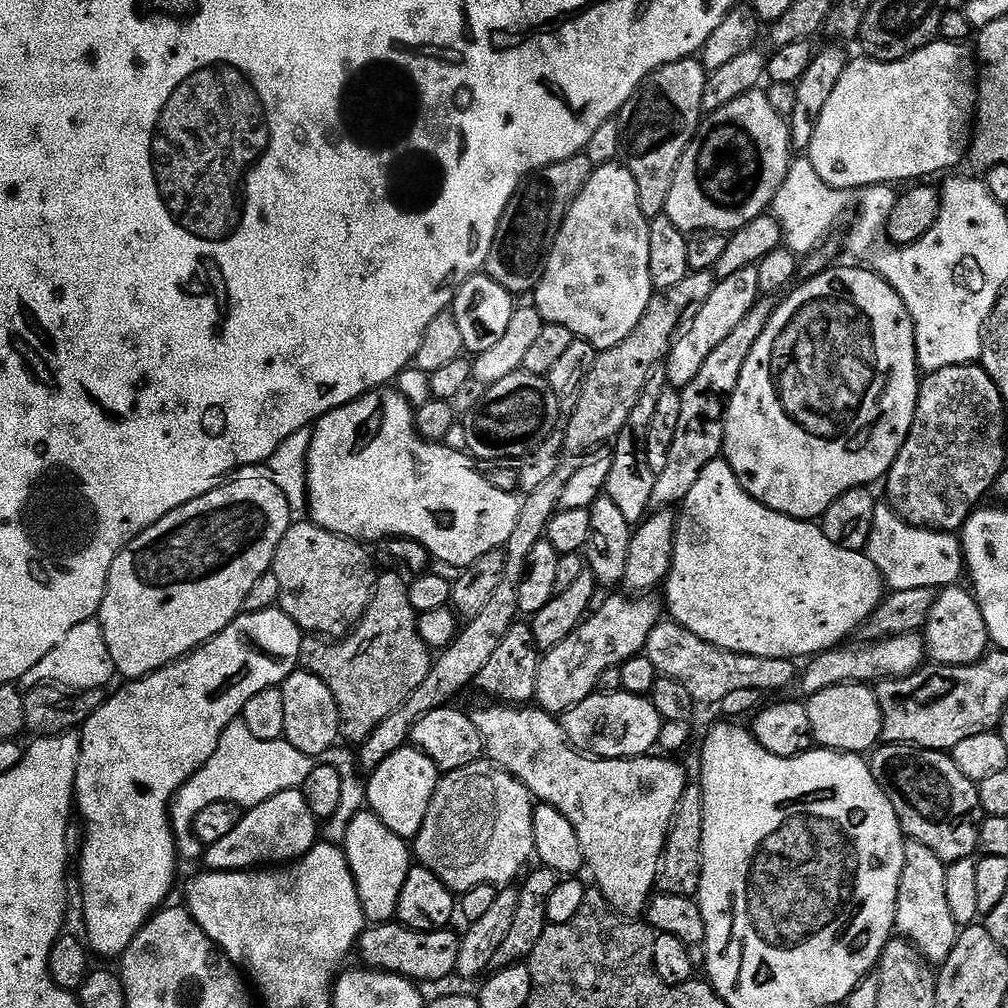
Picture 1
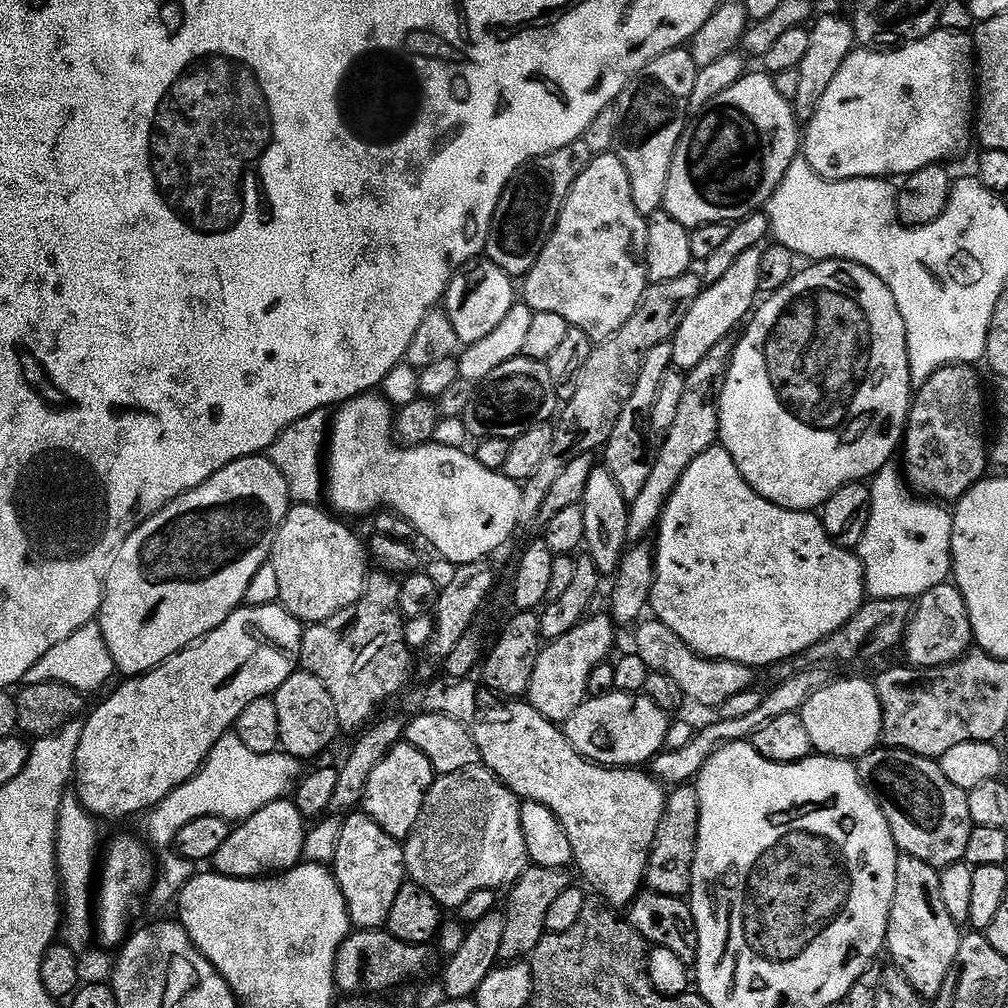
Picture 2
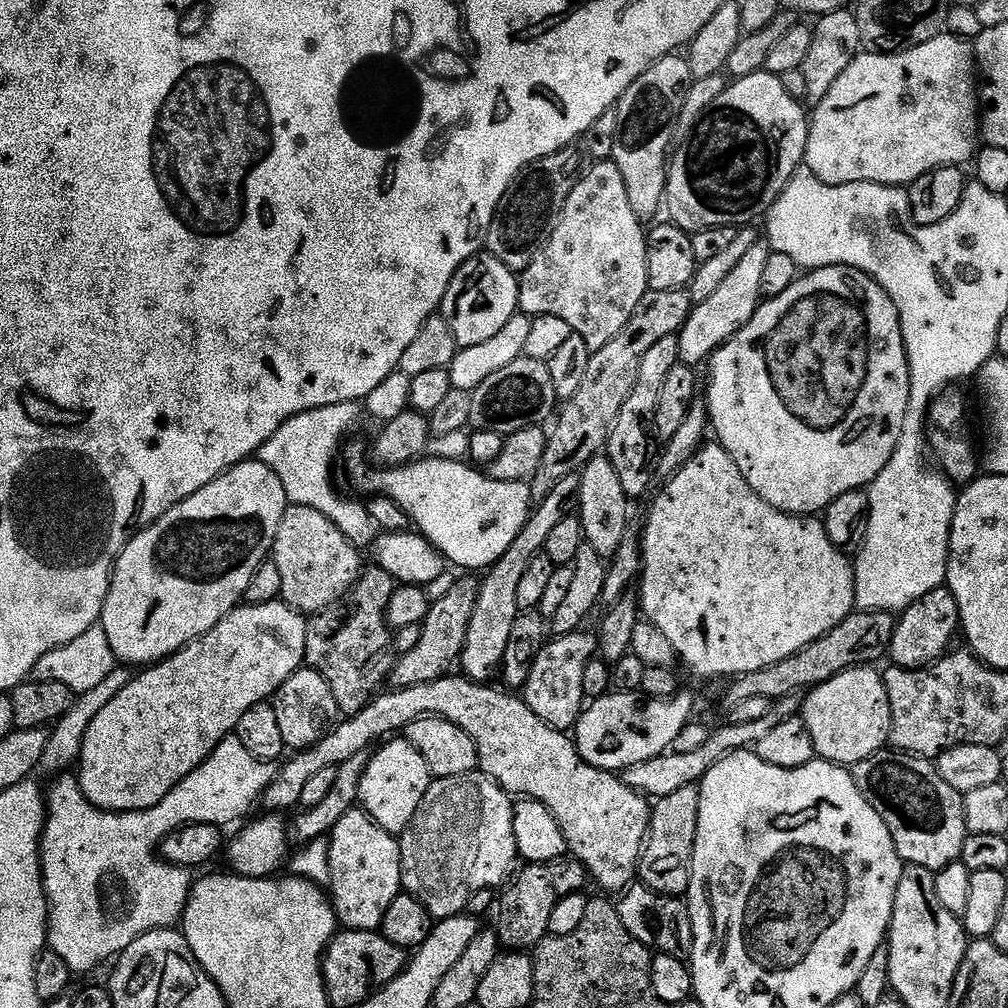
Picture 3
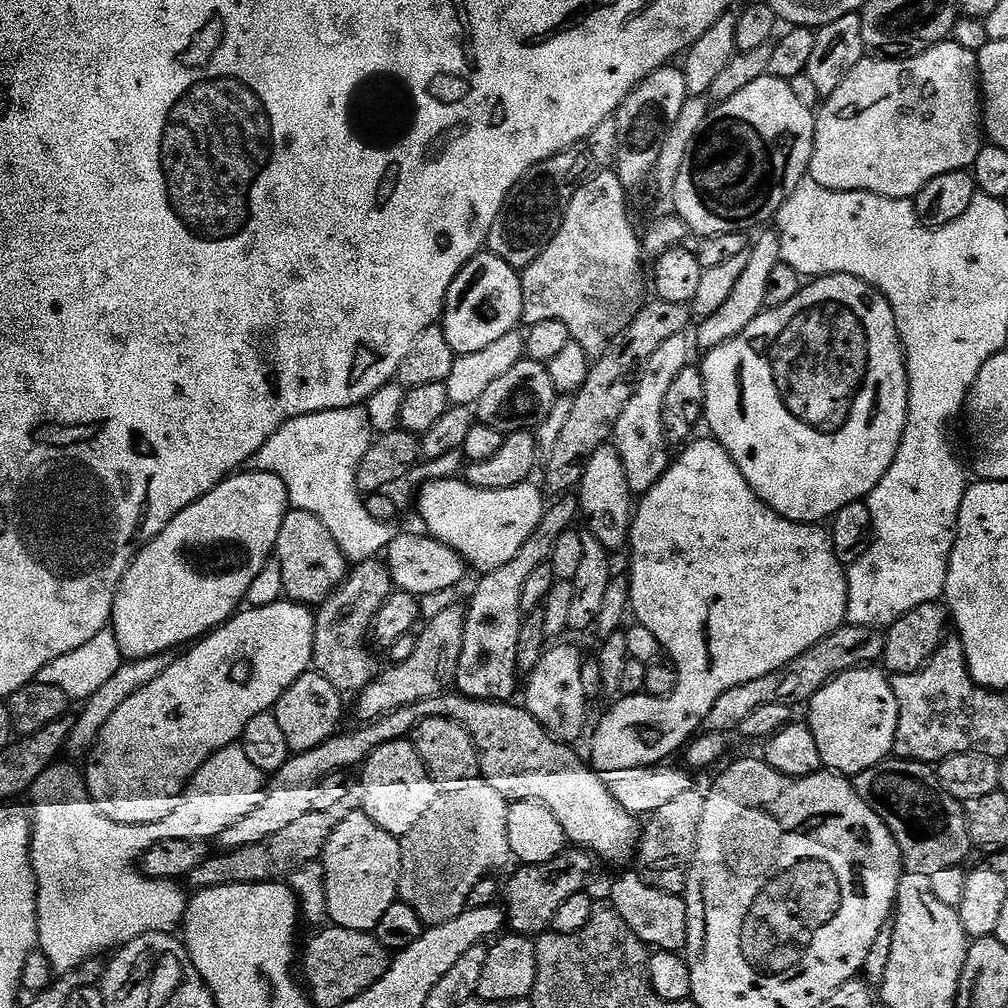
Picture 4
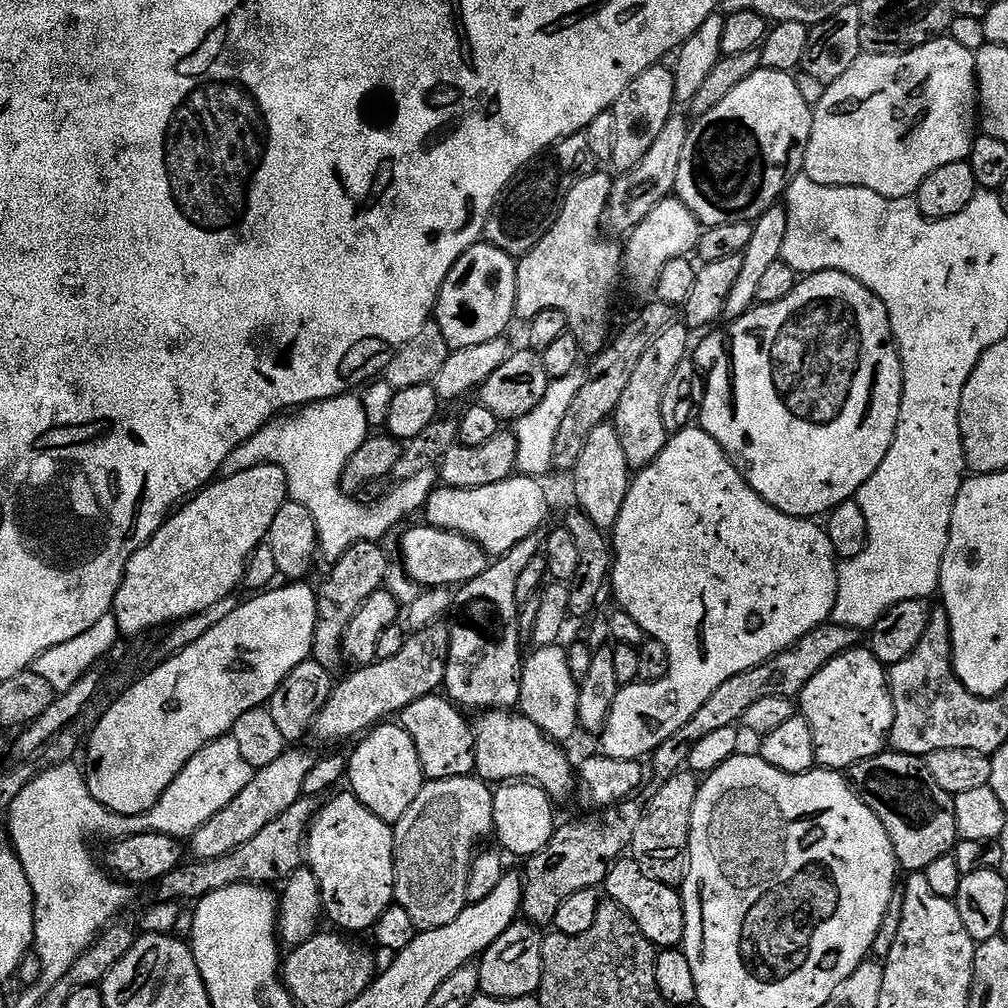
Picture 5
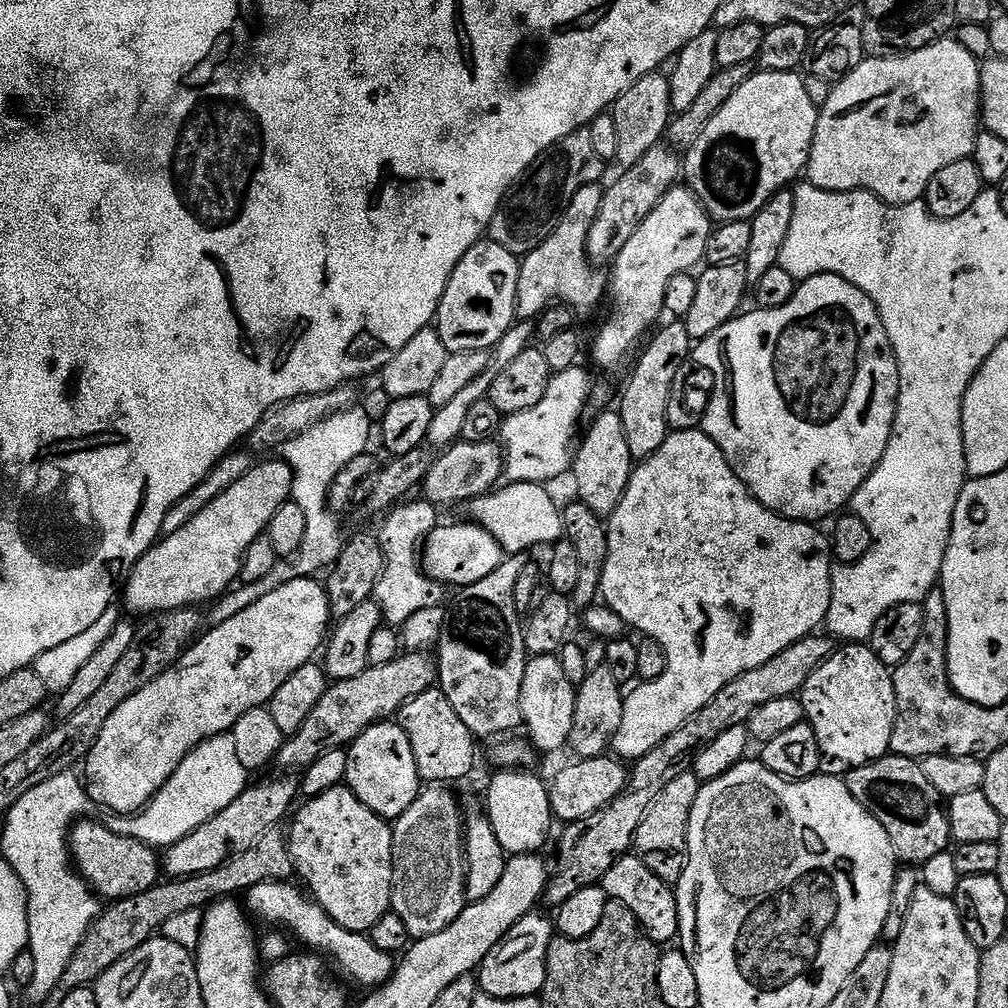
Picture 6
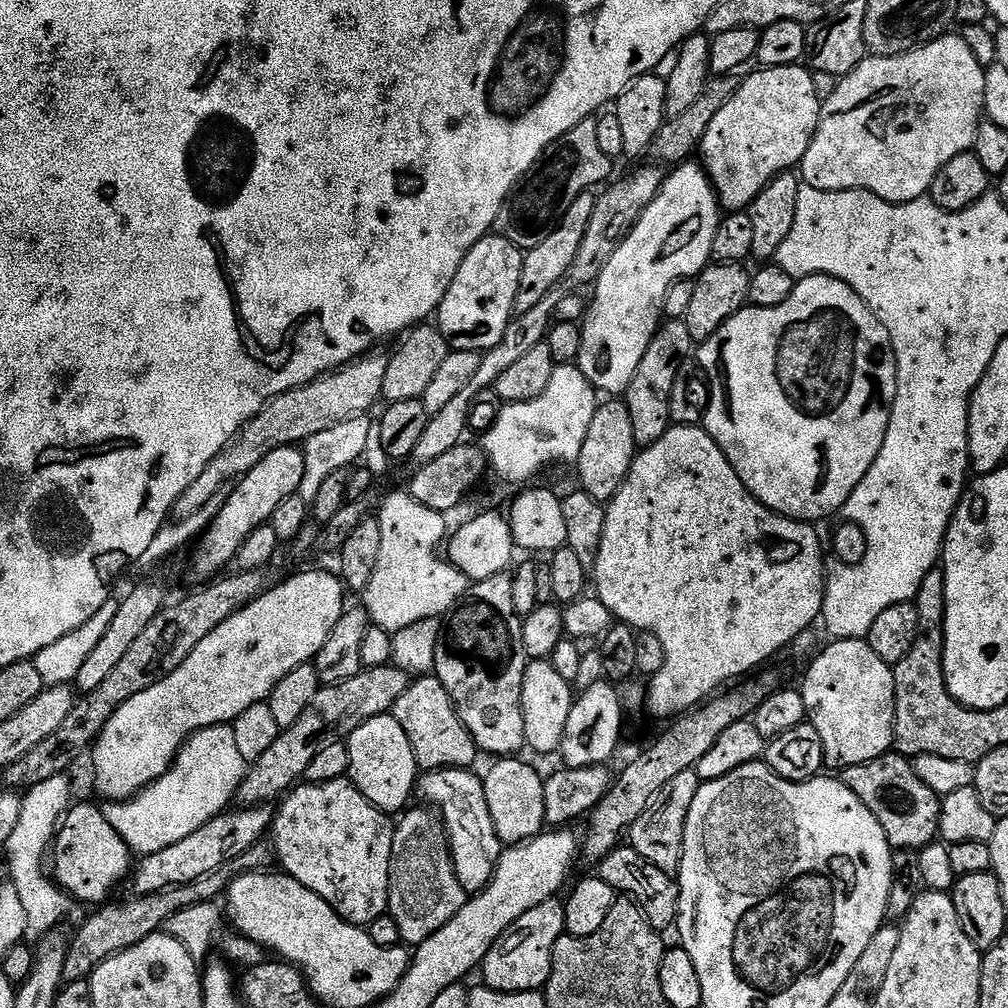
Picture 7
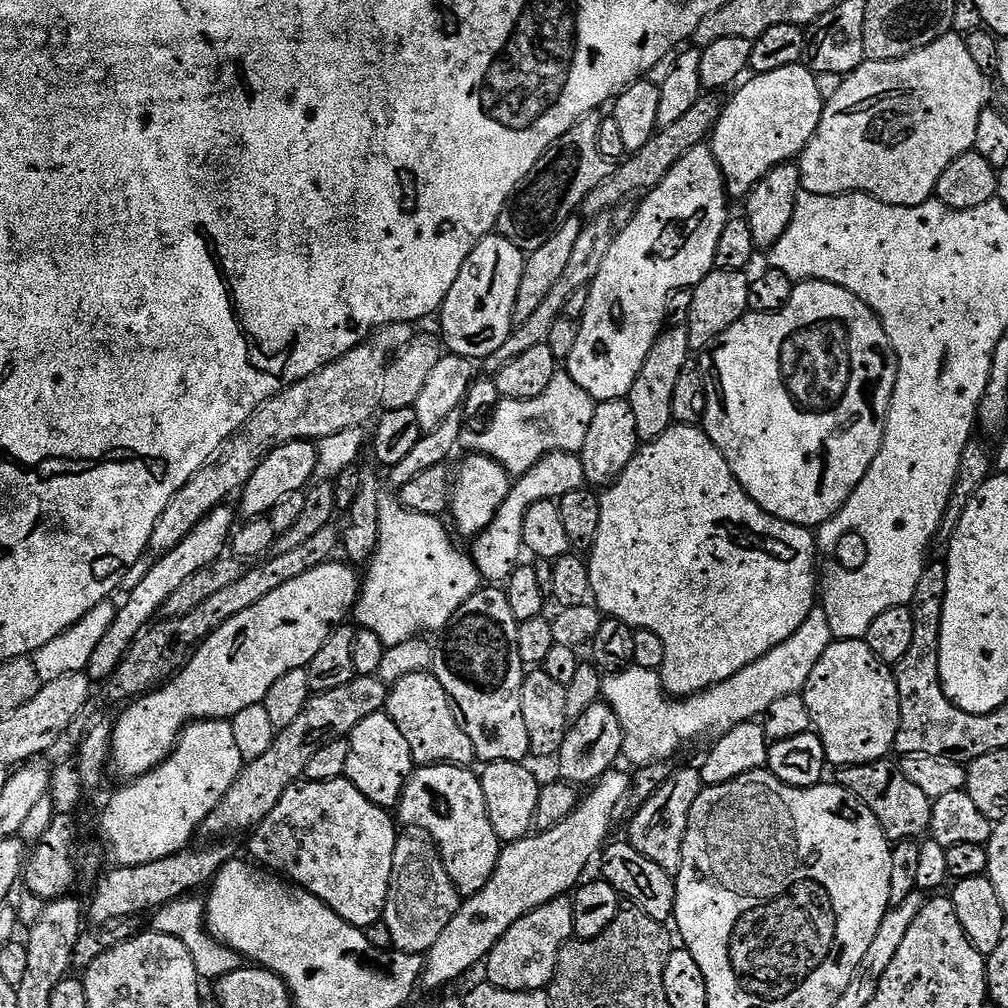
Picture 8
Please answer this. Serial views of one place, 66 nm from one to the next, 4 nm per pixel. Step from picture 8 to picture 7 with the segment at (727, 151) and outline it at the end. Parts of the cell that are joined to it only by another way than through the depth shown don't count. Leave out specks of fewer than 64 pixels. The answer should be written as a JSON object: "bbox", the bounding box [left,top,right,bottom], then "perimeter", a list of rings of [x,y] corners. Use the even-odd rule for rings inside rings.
{"bbox":[698,64,821,213],"perimeter":[[[800,64],[760,68],[753,76],[740,80],[740,89],[734,98],[730,98],[730,102],[726,102],[726,106],[722,106],[722,110],[718,110],[718,115],[714,117],[714,122],[710,122],[698,149],[699,163],[712,183],[716,199],[725,213],[747,210],[773,178],[799,165],[816,132],[821,107],[818,94],[814,94],[812,72]]]}

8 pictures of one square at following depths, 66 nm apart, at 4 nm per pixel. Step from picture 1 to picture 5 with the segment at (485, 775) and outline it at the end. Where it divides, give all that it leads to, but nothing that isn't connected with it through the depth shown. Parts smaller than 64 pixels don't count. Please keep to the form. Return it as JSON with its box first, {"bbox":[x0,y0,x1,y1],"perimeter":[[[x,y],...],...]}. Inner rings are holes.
{"bbox":[394,775,494,932],"perimeter":[[[475,775],[462,778],[430,780],[414,798],[410,810],[394,825],[394,890],[395,903],[410,914],[417,932],[438,930],[438,926],[450,926],[468,904],[466,886],[470,870],[480,843],[494,832],[493,789]]]}

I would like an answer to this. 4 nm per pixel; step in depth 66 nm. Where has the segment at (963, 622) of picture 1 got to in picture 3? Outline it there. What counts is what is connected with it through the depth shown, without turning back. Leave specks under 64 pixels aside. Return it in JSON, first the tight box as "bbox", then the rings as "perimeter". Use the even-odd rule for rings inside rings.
{"bbox":[887,586,960,668],"perimeter":[[[947,586],[935,588],[899,613],[887,655],[892,656],[891,663],[898,668],[927,668],[953,647],[952,639],[960,631],[960,611],[954,594]]]}

